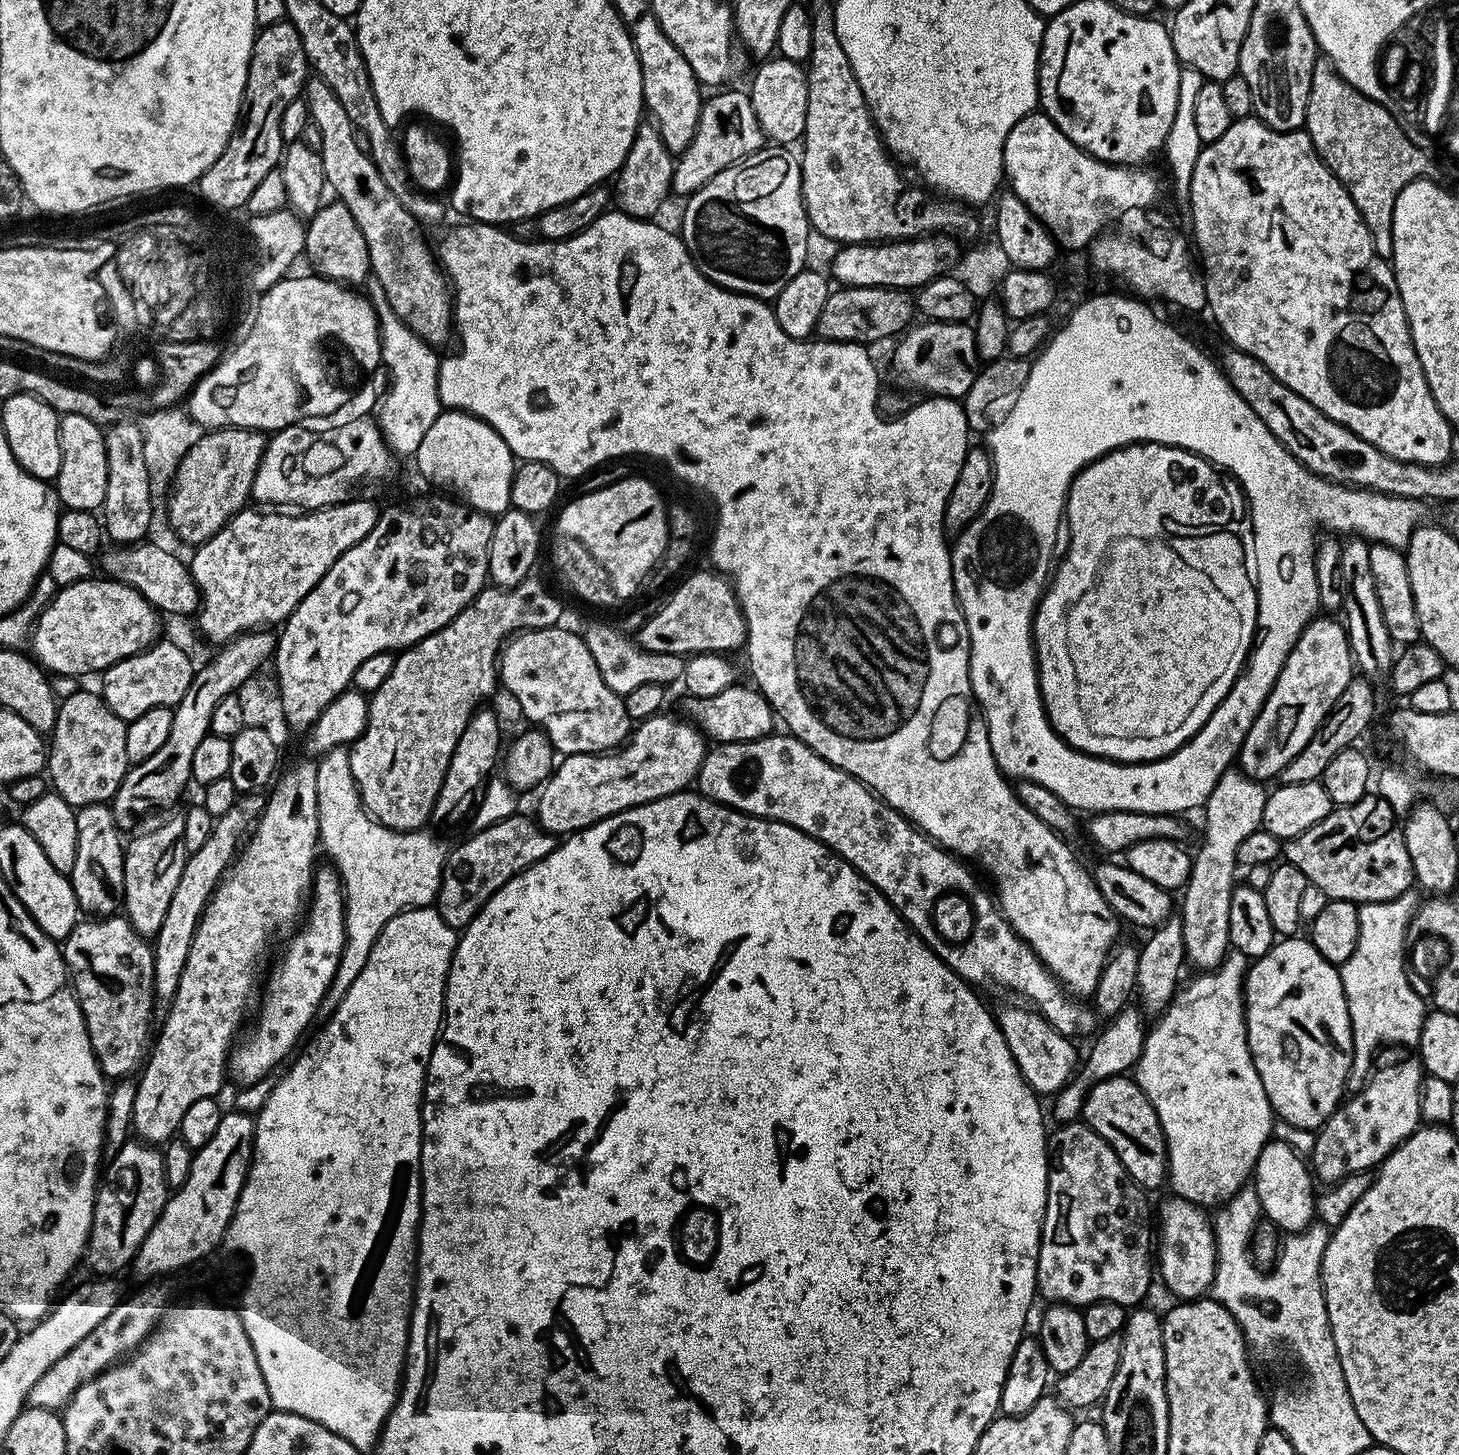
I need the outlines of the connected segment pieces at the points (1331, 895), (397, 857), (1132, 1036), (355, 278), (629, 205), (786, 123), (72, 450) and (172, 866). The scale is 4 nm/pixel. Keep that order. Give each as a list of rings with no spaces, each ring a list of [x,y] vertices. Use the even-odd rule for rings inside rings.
[[[1377,794],[1364,796],[1361,800],[1354,802],[1353,804],[1341,804],[1333,807],[1330,815],[1326,818],[1322,818],[1322,822],[1318,822],[1314,826],[1310,826],[1310,830],[1306,830],[1294,838],[1283,841],[1282,856],[1287,863],[1298,866],[1298,870],[1302,870],[1302,874],[1306,874],[1309,885],[1311,885],[1315,891],[1317,888],[1318,891],[1325,892],[1325,897],[1327,897],[1328,900],[1349,900],[1351,904],[1357,906],[1361,904],[1373,904],[1374,902],[1386,902],[1387,900],[1398,898],[1403,892],[1409,891],[1414,884],[1412,863],[1410,862],[1410,850],[1406,850],[1403,827],[1398,823],[1398,815],[1390,806],[1390,803],[1384,801],[1383,798]]]
[[[335,748],[324,753],[315,761],[318,774],[318,826],[320,827],[320,844],[328,851],[331,867],[335,868],[344,889],[344,949],[338,962],[338,970],[334,974],[334,982],[330,982],[328,993],[322,1005],[325,1013],[331,1014],[346,998],[346,990],[354,986],[354,978],[362,974],[362,966],[366,966],[366,958],[370,958],[370,950],[382,934],[382,926],[390,922],[399,912],[407,908],[427,908],[435,905],[436,896],[440,892],[440,883],[444,873],[444,863],[448,861],[449,845],[444,845],[429,830],[414,832],[396,832],[380,824],[368,815],[364,803],[360,800],[360,792],[356,788],[356,779],[350,770],[349,749]]]
[[[1134,1006],[1124,1008],[1118,1015],[1111,1017],[1109,1024],[1094,1038],[1096,1039],[1086,1062],[1073,1073],[1067,1086],[1055,1096],[1051,1097],[1052,1116],[1057,1125],[1070,1124],[1081,1119],[1084,1110],[1084,1101],[1092,1092],[1092,1086],[1108,1077],[1123,1075],[1131,1071],[1140,1060],[1147,1036],[1146,1024],[1143,1013]]]
[[[321,203],[319,210],[307,221],[304,252],[316,263],[315,271],[325,280],[334,280],[345,286],[363,285],[370,275],[366,238],[362,238],[362,230],[358,230],[354,214],[350,214],[344,204],[328,203]]]
[[[641,123],[634,134],[634,142],[622,162],[620,171],[614,177],[614,204],[619,211],[635,220],[647,220],[655,217],[655,212],[664,204],[664,199],[672,192],[672,175],[676,165],[674,154],[669,151],[662,134],[658,134],[655,124]]]
[[[768,58],[752,76],[750,95],[758,126],[765,137],[776,146],[792,146],[804,135],[806,126],[806,94],[808,73],[797,61],[783,58]]]
[[[82,414],[60,416],[60,445],[62,466],[54,481],[54,491],[65,509],[77,508],[91,512],[99,509],[106,498],[106,442],[105,429],[82,418]]]
[[[180,814],[158,825],[153,832],[142,833],[132,845],[127,845],[122,912],[139,936],[154,938],[158,934],[158,926],[162,926],[162,917],[170,906],[170,897],[178,886],[178,878],[182,878],[185,859],[184,817]]]

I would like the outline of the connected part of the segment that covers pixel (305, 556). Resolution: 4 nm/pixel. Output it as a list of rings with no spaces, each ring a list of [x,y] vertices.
[[[353,498],[345,500],[343,504],[332,504],[329,508],[317,508],[304,510],[300,516],[283,516],[283,511],[268,510],[263,516],[255,507],[248,506],[236,513],[228,523],[218,530],[205,544],[199,545],[190,559],[192,577],[196,583],[196,589],[200,592],[202,601],[198,619],[204,636],[215,646],[223,646],[229,640],[243,633],[253,630],[264,630],[268,624],[283,625],[288,615],[318,586],[318,582],[350,550],[350,546],[358,546],[370,530],[378,522],[381,509],[376,508],[372,500],[359,500]]]

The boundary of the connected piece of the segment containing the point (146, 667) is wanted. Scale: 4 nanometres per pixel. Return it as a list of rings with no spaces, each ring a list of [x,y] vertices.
[[[161,639],[125,660],[119,660],[104,669],[102,679],[104,685],[98,688],[106,706],[118,714],[125,722],[146,714],[146,710],[155,708],[172,708],[190,690],[190,682],[194,675],[194,663],[176,644]]]

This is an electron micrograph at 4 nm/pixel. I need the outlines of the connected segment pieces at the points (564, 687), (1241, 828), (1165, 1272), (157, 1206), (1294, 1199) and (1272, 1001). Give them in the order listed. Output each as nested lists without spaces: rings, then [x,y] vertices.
[[[564,626],[513,635],[498,657],[498,680],[518,700],[523,719],[545,732],[553,749],[564,756],[611,752],[630,735],[623,696],[606,686],[583,635],[575,636]]]
[[[1229,768],[1219,776],[1219,782],[1204,805],[1202,844],[1193,855],[1190,878],[1182,890],[1180,910],[1185,961],[1197,971],[1216,968],[1230,950],[1230,901],[1238,873],[1237,850],[1243,839],[1263,825],[1267,793],[1263,783],[1250,779],[1238,768]]]
[[[1173,1195],[1158,1208],[1158,1247],[1156,1260],[1158,1276],[1176,1296],[1175,1299],[1191,1302],[1203,1297],[1216,1276],[1216,1238],[1211,1219],[1199,1205]]]
[[[129,1142],[122,1145],[111,1159],[112,1165],[106,1168],[106,1179],[96,1193],[96,1209],[86,1249],[86,1264],[88,1260],[89,1266],[100,1278],[115,1277],[115,1272],[122,1271],[127,1264],[129,1267],[135,1261],[136,1252],[146,1234],[150,1234],[154,1222],[158,1222],[170,1195],[164,1153],[159,1147]]]
[[[1269,1139],[1258,1154],[1254,1173],[1254,1187],[1260,1200],[1261,1213],[1267,1219],[1269,1216],[1278,1227],[1285,1228],[1285,1233],[1303,1232],[1316,1216],[1317,1193],[1312,1192],[1312,1184],[1314,1176],[1305,1157],[1286,1142]]]
[[[1280,938],[1273,943],[1272,948],[1266,954],[1255,957],[1251,961],[1248,974],[1244,978],[1244,1017],[1246,1018],[1246,1034],[1248,1035],[1248,1045],[1250,1054],[1254,1062],[1254,1070],[1262,1078],[1262,1090],[1266,1090],[1266,1098],[1270,1102],[1273,1113],[1283,1123],[1294,1126],[1295,1128],[1307,1128],[1309,1130],[1319,1130],[1328,1121],[1330,1114],[1340,1107],[1345,1099],[1344,1083],[1352,1076],[1352,1023],[1348,1013],[1348,1003],[1346,994],[1342,990],[1342,978],[1340,969],[1332,964],[1313,946],[1311,939],[1296,940],[1300,938]]]

